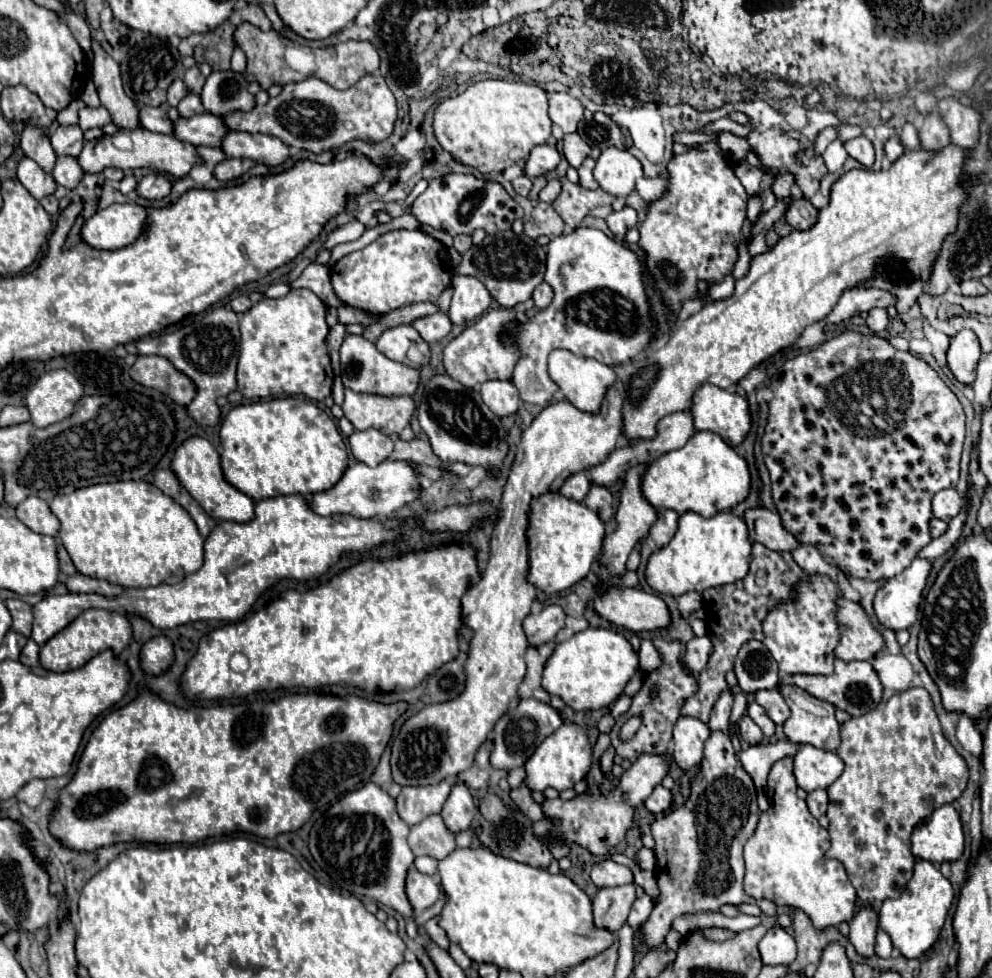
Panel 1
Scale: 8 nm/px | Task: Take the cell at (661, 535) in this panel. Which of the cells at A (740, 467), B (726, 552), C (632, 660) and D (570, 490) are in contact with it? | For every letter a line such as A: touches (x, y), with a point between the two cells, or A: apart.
A: touches (671, 509)
B: touches (673, 536)
C: apart
D: apart

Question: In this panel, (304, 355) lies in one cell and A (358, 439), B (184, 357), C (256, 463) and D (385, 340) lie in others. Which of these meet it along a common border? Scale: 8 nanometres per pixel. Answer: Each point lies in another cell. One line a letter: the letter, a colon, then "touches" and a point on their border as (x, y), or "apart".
A: apart
B: touches (238, 351)
C: touches (282, 396)
D: apart

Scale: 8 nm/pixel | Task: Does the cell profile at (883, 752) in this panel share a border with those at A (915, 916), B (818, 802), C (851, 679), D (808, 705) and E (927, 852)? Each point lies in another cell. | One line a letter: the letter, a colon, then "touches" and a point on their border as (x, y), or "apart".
A: touches (903, 890)
B: touches (828, 801)
C: touches (865, 712)
D: touches (839, 737)
E: touches (919, 824)

